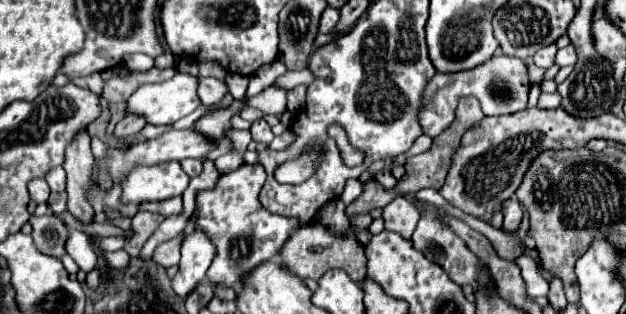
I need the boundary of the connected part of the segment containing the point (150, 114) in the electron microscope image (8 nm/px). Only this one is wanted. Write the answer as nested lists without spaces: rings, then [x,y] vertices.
[[[177,74],[161,84],[143,84],[129,96],[127,112],[143,116],[149,124],[173,124],[175,120],[191,114],[195,108],[201,106],[197,88],[199,88],[199,76],[193,74]]]

